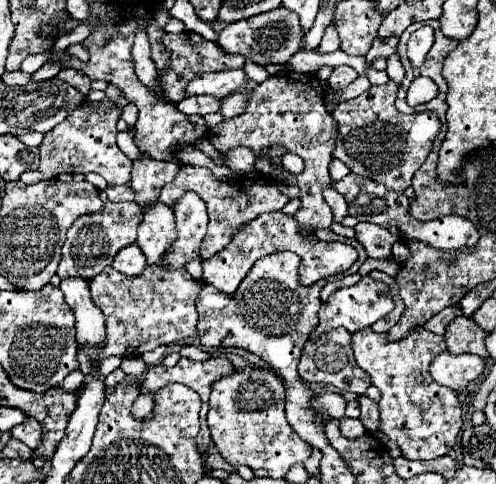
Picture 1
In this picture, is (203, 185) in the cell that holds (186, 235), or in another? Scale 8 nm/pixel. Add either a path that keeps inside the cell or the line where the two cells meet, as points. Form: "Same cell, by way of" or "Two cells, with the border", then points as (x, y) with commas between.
Two cells, with the border (172, 207), (188, 191), (196, 192), (201, 197), (201, 200), (205, 202), (208, 212), (208, 230), (201, 242), (201, 259)

